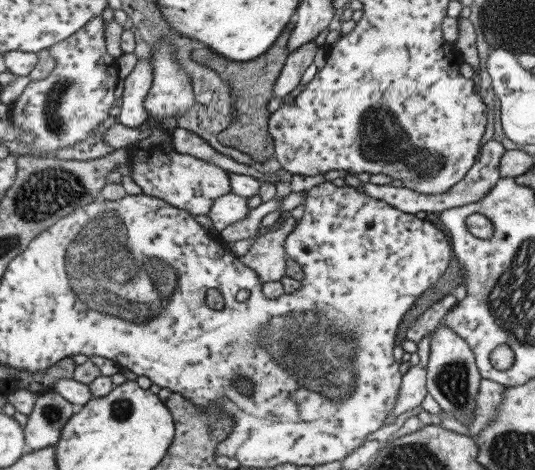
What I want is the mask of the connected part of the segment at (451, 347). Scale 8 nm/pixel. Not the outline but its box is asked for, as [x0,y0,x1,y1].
[425,326,483,426]

